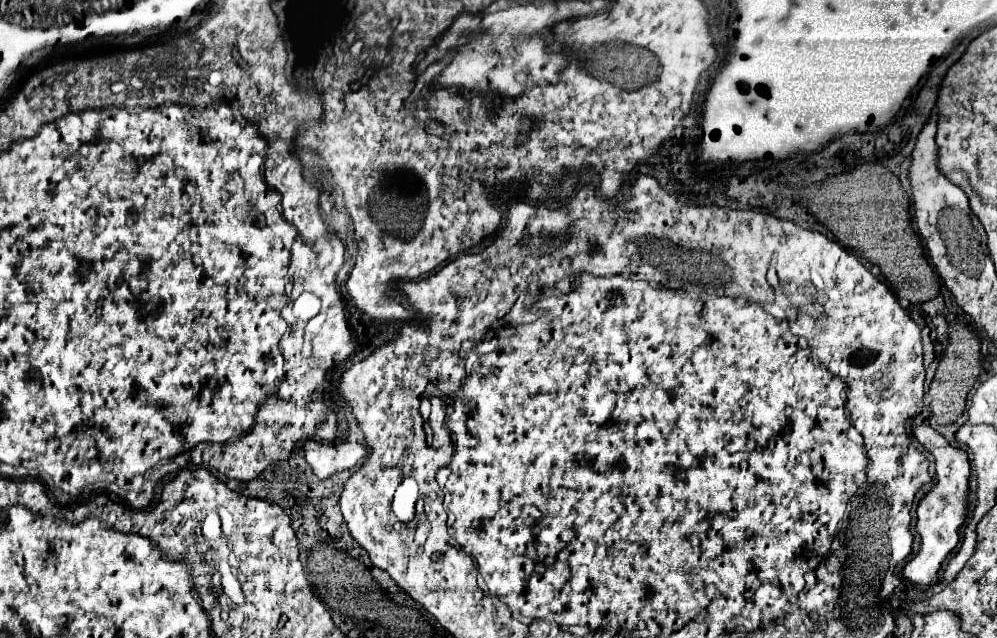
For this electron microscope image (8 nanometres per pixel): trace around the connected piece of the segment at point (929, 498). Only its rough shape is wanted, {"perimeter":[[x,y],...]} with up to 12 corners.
{"perimeter":[[914,426],[934,456],[936,484],[920,500],[920,552],[902,574],[934,580],[958,546],[970,464],[934,428]]}

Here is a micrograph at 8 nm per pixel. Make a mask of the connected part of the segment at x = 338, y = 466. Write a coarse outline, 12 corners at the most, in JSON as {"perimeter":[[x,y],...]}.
{"perimeter":[[358,442],[322,444],[302,450],[312,474],[326,480],[366,456]]}

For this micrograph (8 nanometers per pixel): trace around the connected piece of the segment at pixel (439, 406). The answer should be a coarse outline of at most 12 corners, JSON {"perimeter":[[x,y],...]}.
{"perimeter":[[431,398],[429,426],[435,431],[446,421],[445,406]]}

